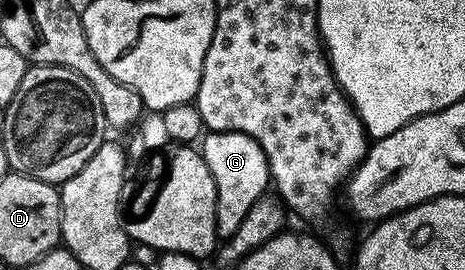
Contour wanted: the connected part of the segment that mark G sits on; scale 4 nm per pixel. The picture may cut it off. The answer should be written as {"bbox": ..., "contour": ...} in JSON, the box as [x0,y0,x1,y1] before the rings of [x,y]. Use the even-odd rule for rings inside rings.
{"bbox":[201,130,269,240],"contour":[[[232,130],[207,132],[201,138],[201,153],[217,188],[215,205],[215,233],[226,240],[241,228],[241,220],[269,190],[269,171],[267,157],[260,146],[249,136]]]}

